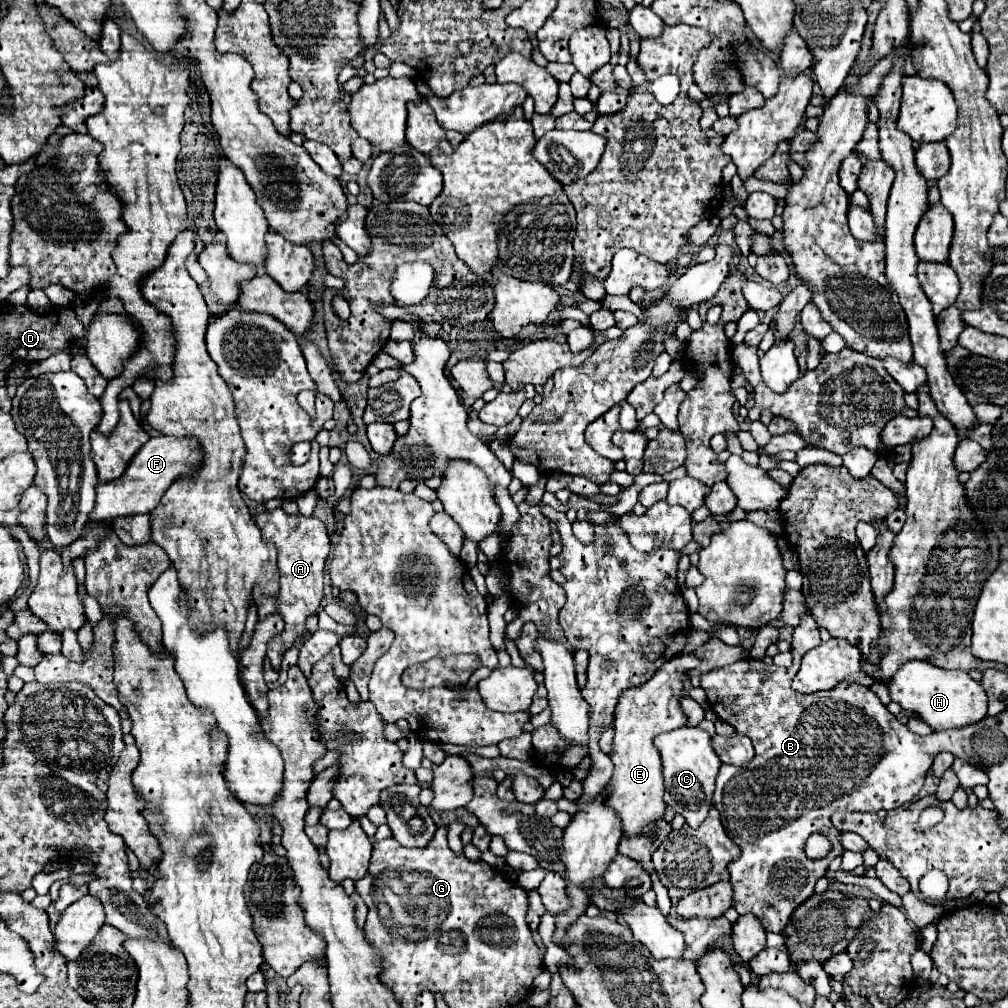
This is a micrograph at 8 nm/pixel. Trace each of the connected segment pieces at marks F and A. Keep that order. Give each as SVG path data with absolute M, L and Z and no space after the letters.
M168 435L152 437L148 443L132 457L122 477L96 485L96 503L90 521L110 521L114 517L150 513L162 499L164 491L176 481L176 475L188 471L188 463L196 463L196 447L192 443L180 443L180 439L168 439Z
M272 509L262 511L254 515L256 525L262 529L264 539L276 543L278 549L278 571L280 571L280 591L276 597L264 595L260 589L254 591L254 599L258 606L260 620L266 619L268 615L280 615L286 621L286 627L280 635L274 635L268 641L268 657L272 661L274 669L280 669L280 661L286 649L292 647L296 637L300 637L306 631L306 617L316 613L320 609L322 601L322 571L324 563L330 553L330 539L326 533L326 525L316 515L288 515L284 509Z

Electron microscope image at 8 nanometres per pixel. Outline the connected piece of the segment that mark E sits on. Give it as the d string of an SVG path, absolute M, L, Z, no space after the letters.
M676 655L674 659L670 659L668 663L664 663L664 667L660 667L652 679L640 687L632 687L628 689L622 697L620 703L616 707L616 719L614 719L614 749L610 753L610 759L614 763L614 775L608 783L608 795L604 797L604 805L614 809L618 813L618 817L622 819L622 835L624 837L640 837L642 829L650 823L656 823L664 817L664 809L666 803L662 799L664 795L664 775L662 775L662 757L656 751L656 747L652 745L652 739L658 737L660 733L668 733L674 731L678 727L686 725L686 715L680 711L680 695L684 695L684 687L682 687L682 679L680 675L686 673L688 669L698 667L698 657L690 655Z

